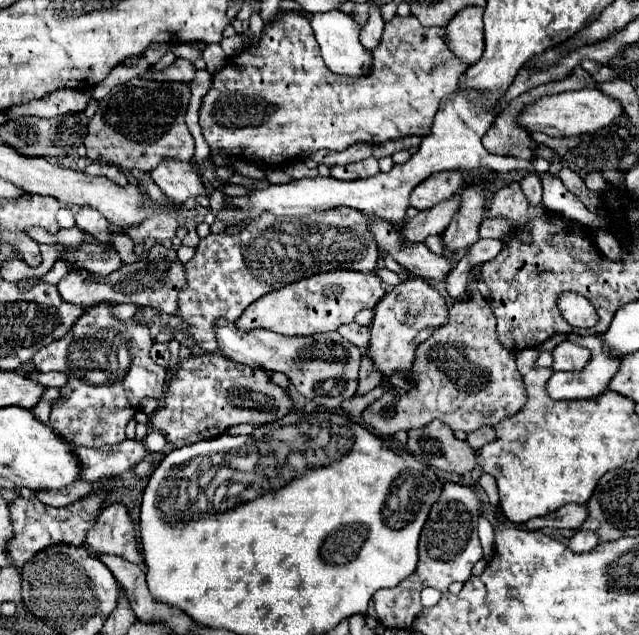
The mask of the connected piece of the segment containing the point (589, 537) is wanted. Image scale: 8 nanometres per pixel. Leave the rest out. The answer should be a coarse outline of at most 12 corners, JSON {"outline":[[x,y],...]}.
{"outline":[[579,532],[569,540],[575,554],[589,552],[599,544],[597,534]]}

